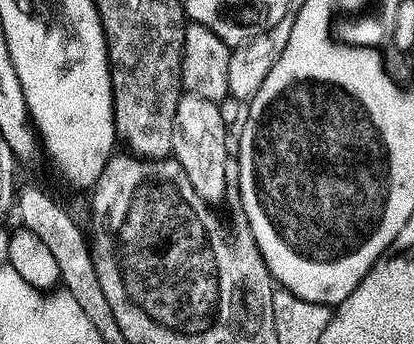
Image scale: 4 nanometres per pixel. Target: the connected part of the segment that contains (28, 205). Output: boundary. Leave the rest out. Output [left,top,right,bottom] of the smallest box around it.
[18,188,102,293]

